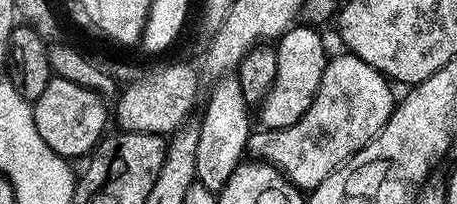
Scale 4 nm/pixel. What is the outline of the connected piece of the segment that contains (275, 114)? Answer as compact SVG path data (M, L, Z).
M295 25L285 31L281 39L277 40L276 48L278 60L276 61L275 80L272 81L271 89L262 99L261 126L268 131L286 131L304 113L308 113L308 105L316 97L316 89L320 89L320 77L324 77L324 69L328 62L326 55L326 43L322 40L321 30L310 25Z

